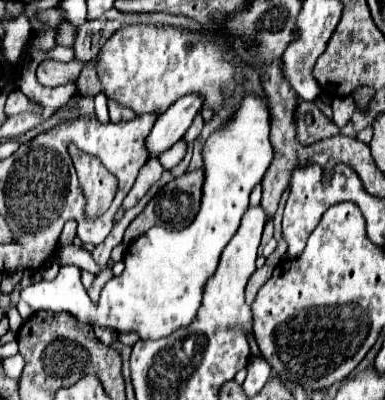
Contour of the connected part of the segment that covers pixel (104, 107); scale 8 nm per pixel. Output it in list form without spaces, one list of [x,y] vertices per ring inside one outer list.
[[[98,92],[98,94],[96,94],[96,118],[98,118],[102,124],[108,124],[108,122],[110,122],[108,104],[106,104],[104,92]]]

